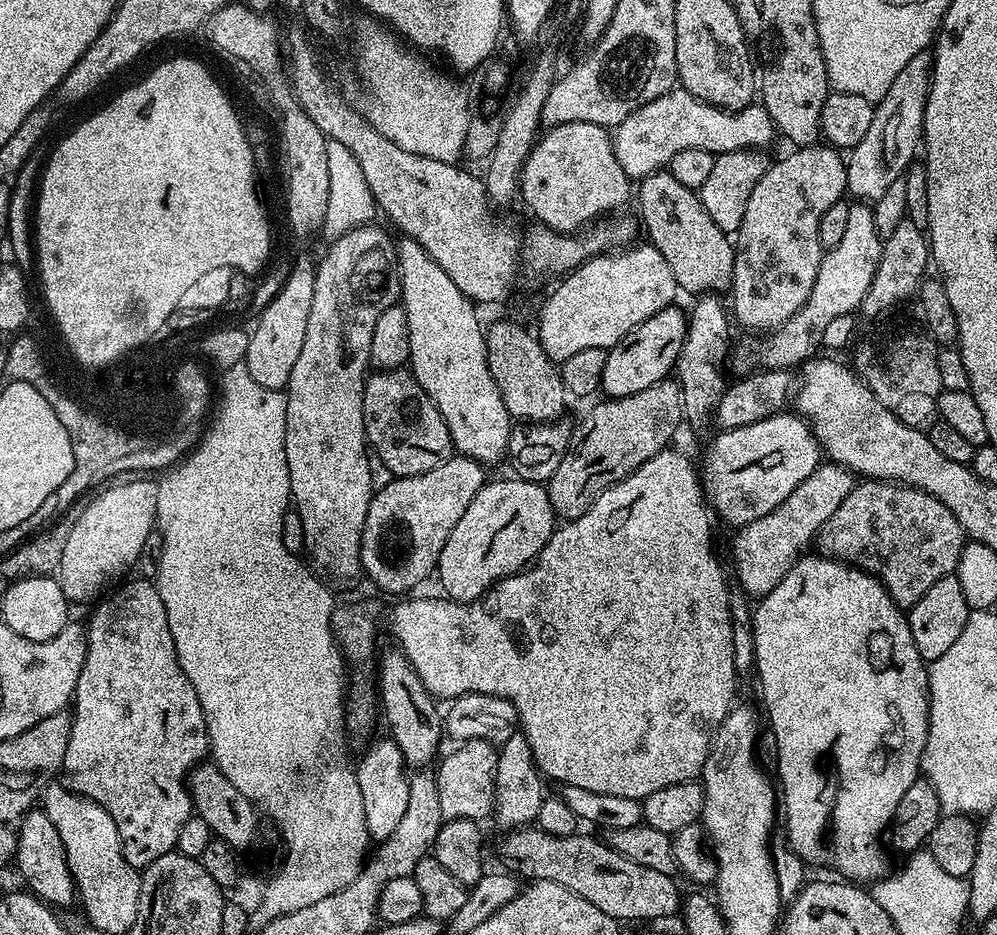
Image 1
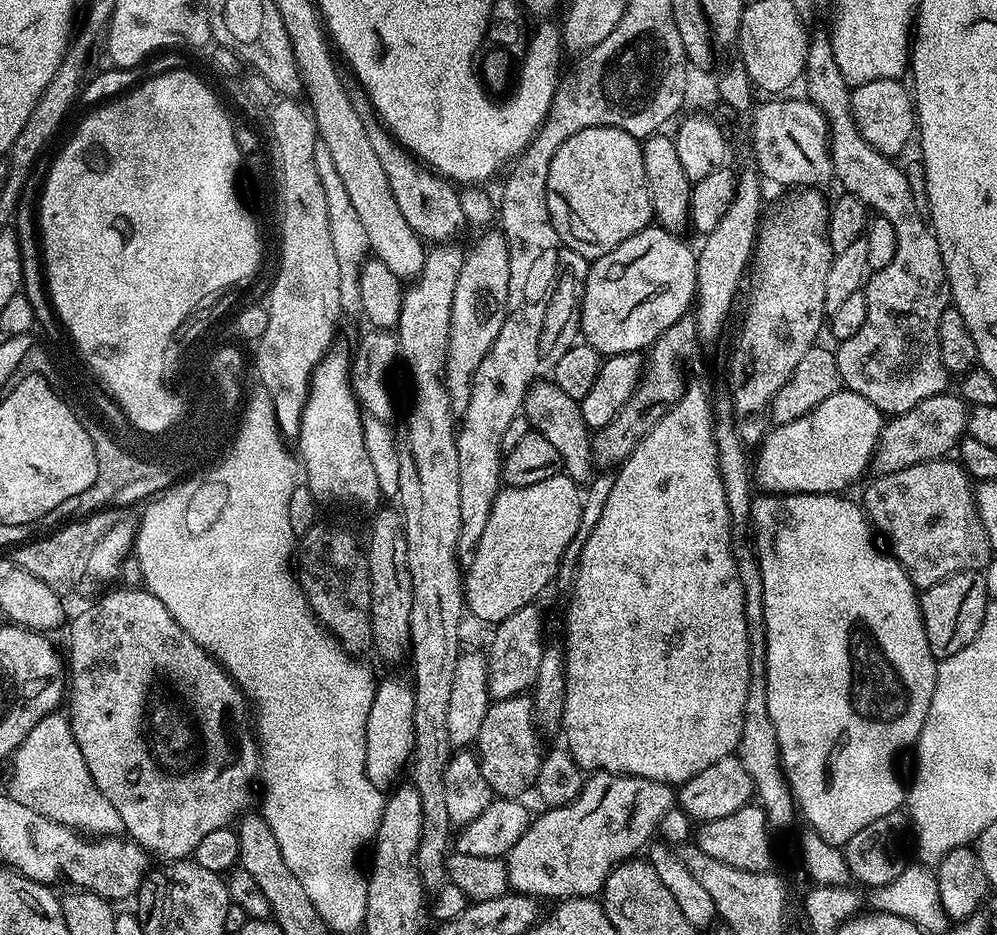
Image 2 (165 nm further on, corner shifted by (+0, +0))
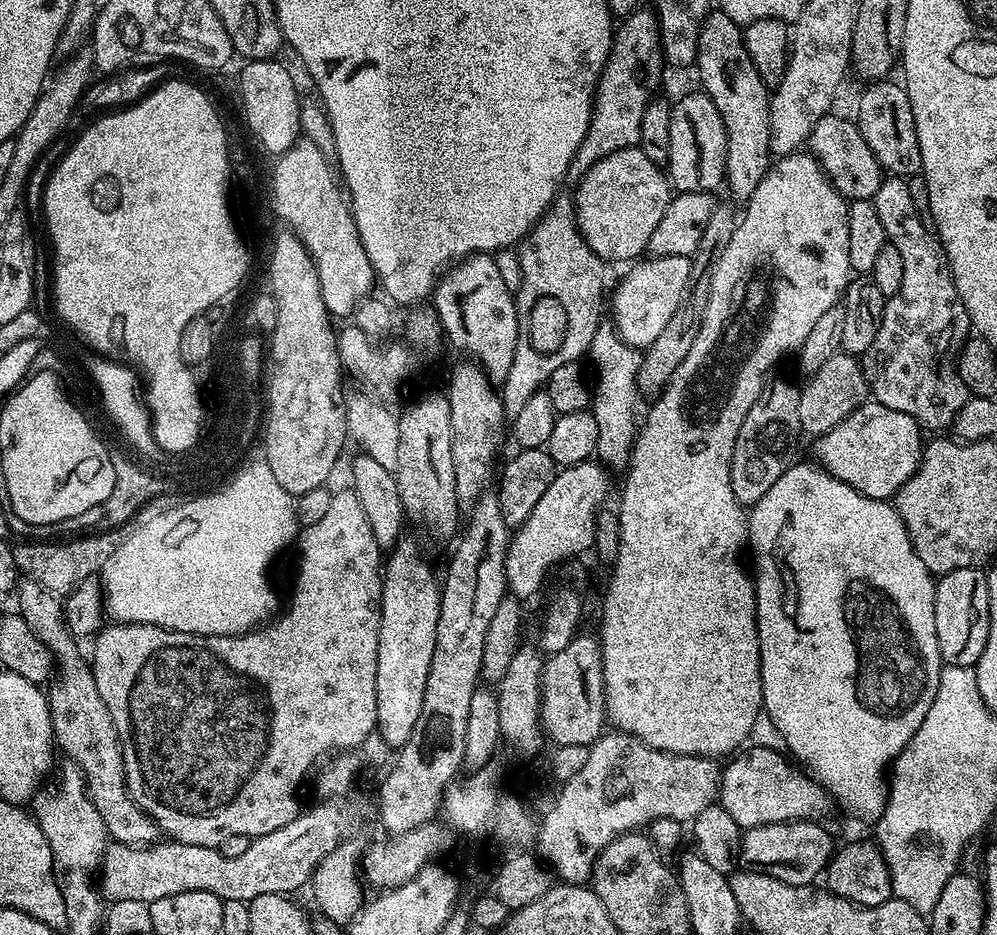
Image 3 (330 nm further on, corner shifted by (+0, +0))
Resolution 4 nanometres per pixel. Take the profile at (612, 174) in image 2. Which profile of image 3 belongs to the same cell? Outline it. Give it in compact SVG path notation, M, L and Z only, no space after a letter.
M637 146L603 156L581 176L574 199L576 228L597 258L632 262L643 257L648 252L650 234L654 234L674 195L665 169L646 158Z

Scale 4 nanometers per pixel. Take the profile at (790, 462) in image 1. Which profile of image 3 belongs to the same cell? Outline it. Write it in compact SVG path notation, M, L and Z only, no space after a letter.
M869 402L858 406L854 414L838 422L838 426L829 432L815 437L815 459L831 476L846 482L846 486L858 490L863 496L891 501L896 491L916 473L916 467L920 465L925 445L925 441L920 440L920 432L922 426L910 418L910 414Z

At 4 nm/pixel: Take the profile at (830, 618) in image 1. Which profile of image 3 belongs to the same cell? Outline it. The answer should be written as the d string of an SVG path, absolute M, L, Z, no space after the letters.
M794 462L786 470L786 474L782 474L782 478L778 478L778 482L774 482L774 486L770 486L770 490L766 490L766 494L762 494L762 498L751 505L747 513L750 560L752 556L756 563L754 583L763 711L768 712L771 721L785 739L785 749L790 753L791 759L830 793L838 808L860 820L875 822L884 813L888 801L886 773L901 750L908 745L910 738L914 738L914 734L922 726L926 710L930 710L930 702L934 702L934 694L938 690L942 661L938 650L938 630L934 630L936 580L926 562L918 558L910 542L908 528L889 501L863 496L858 490L846 486L846 482L831 476L819 463L800 463Z

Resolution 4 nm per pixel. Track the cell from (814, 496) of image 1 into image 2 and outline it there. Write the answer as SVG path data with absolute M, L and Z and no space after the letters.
M959 394L931 396L900 416L891 417L880 431L880 442L871 467L877 473L897 472L906 466L918 466L927 460L949 455L968 431L969 405Z

